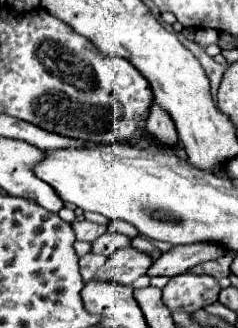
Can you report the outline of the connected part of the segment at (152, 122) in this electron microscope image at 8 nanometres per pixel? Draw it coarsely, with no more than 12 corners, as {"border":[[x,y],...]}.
{"border":[[158,103],[148,109],[146,131],[166,149],[178,143],[176,125]]}

